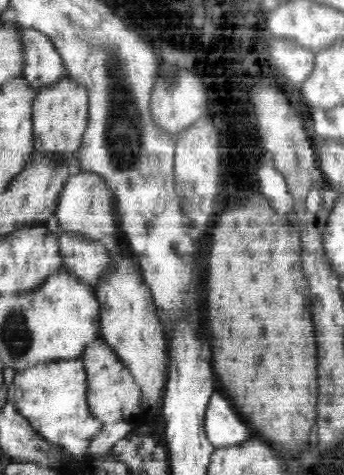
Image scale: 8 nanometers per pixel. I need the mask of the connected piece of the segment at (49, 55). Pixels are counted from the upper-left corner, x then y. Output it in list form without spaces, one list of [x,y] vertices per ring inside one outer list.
[[[18,26],[18,29],[24,47],[22,77],[35,93],[69,78],[62,55],[47,35],[33,28]]]

